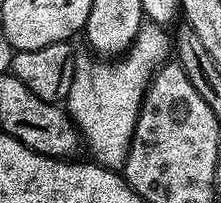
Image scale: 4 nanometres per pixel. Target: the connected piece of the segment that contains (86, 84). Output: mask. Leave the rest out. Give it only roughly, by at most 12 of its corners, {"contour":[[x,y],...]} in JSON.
{"contour":[[145,22],[119,61],[81,58],[66,110],[91,158],[123,168],[144,90],[170,59]]}

